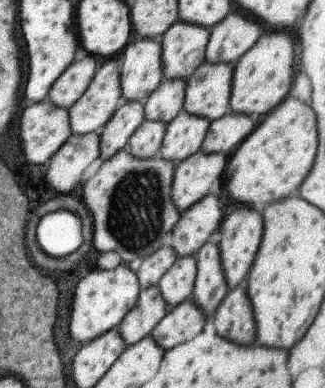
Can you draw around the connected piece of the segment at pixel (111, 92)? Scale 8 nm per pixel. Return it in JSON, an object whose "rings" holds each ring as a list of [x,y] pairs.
{"rings":[[[108,57],[97,66],[88,87],[68,110],[70,133],[100,131],[122,102],[117,58]]]}

